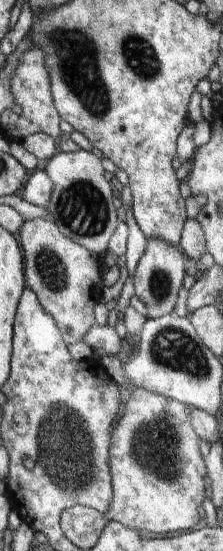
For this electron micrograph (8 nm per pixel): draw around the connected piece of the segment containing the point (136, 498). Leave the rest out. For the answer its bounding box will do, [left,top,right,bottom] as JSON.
[105,388,207,535]

